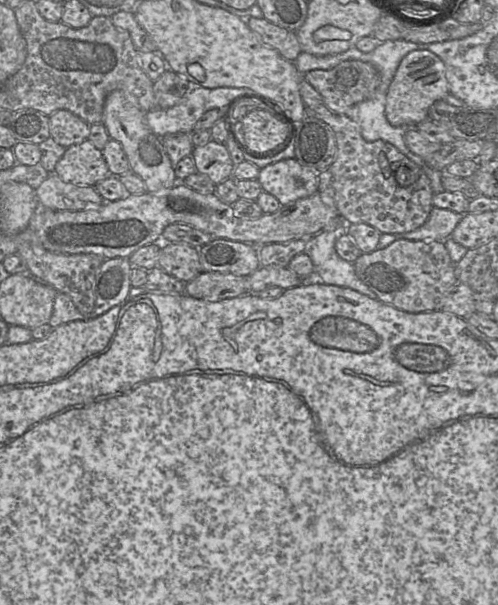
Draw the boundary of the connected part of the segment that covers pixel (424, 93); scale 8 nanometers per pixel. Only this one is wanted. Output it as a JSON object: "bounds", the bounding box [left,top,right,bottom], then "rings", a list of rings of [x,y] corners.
{"bounds":[385,50,449,127],"rings":[[[416,50],[407,54],[401,61],[391,82],[385,105],[388,122],[399,127],[417,125],[428,118],[430,107],[449,94],[446,67],[443,61],[428,50]]]}

